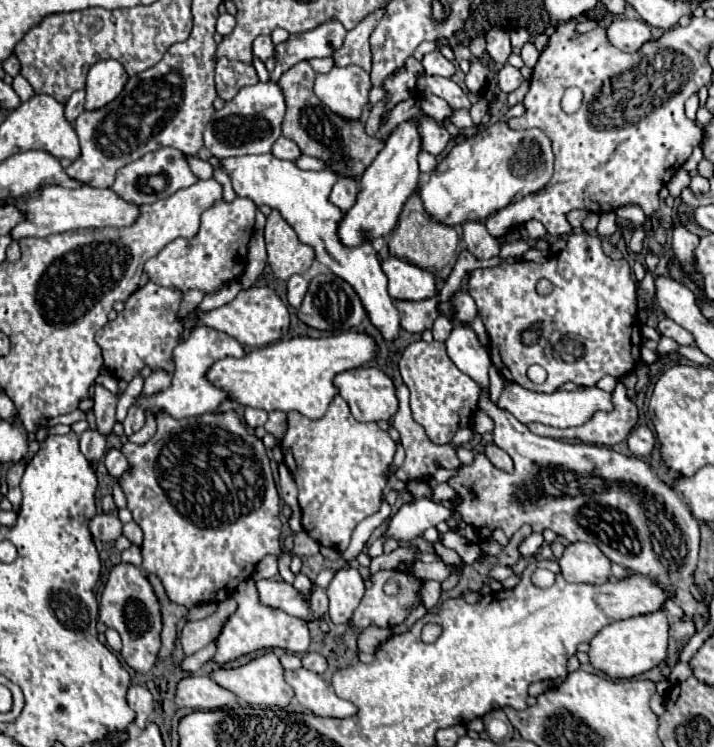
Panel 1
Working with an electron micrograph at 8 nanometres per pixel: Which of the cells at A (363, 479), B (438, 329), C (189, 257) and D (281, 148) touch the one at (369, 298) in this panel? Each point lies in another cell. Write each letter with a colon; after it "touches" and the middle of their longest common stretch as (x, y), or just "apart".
A: apart
B: apart
C: touches (249, 198)
D: touches (281, 159)

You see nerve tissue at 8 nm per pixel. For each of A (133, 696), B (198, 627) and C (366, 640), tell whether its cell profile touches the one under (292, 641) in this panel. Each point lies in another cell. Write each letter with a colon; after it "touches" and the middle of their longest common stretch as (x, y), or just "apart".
A: apart
B: touches (228, 617)
C: apart

